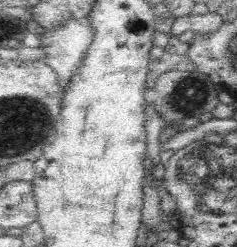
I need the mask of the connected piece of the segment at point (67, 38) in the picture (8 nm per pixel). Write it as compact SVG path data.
M67 19L56 29L44 29L45 32L39 36L41 44L38 46L44 53L45 62L58 74L58 82L64 88L74 68L80 64L80 60L86 56L86 50L90 48L94 40L94 29L88 20L76 21Z

